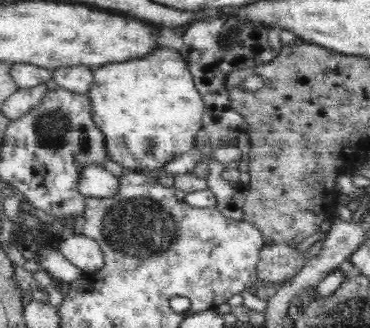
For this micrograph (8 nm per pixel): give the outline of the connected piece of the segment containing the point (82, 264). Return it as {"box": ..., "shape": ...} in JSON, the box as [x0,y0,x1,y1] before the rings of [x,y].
{"box":[60,234,105,272],"shape":[[[74,234],[64,240],[64,244],[60,244],[60,252],[84,272],[100,270],[105,264],[101,246],[83,234]]]}

